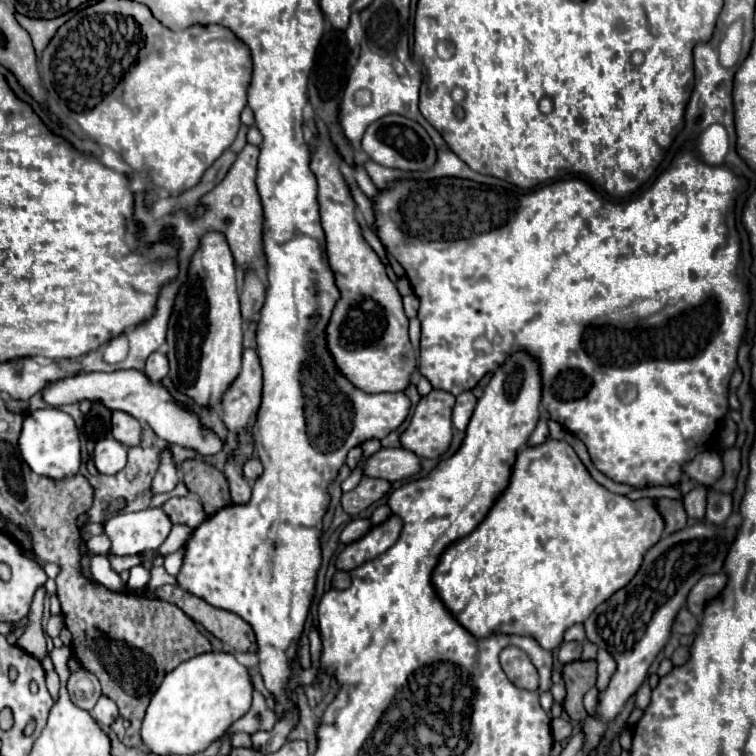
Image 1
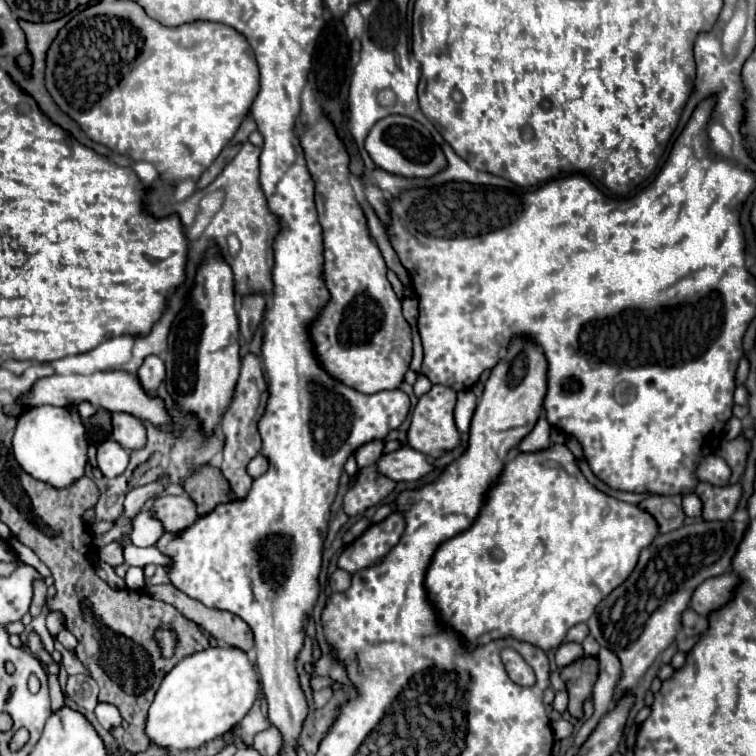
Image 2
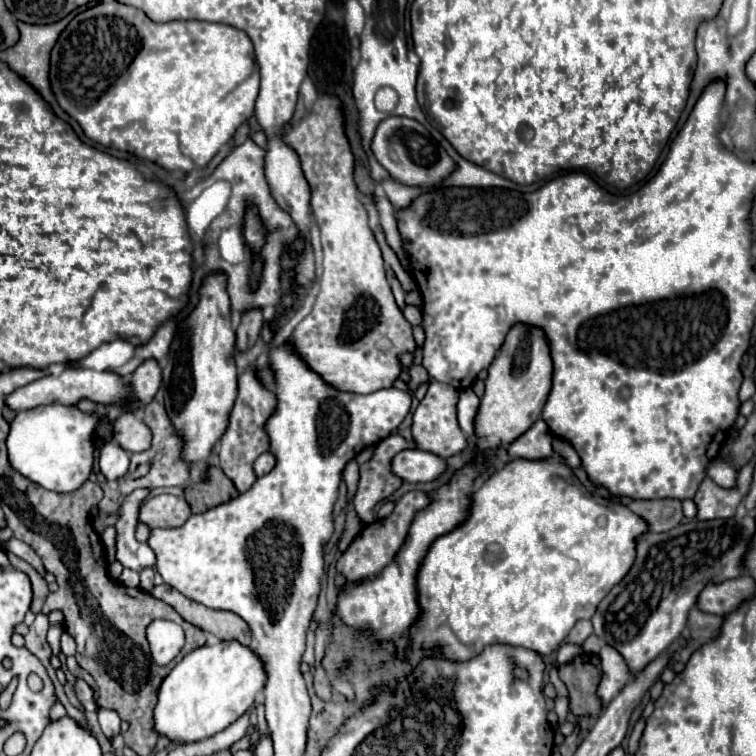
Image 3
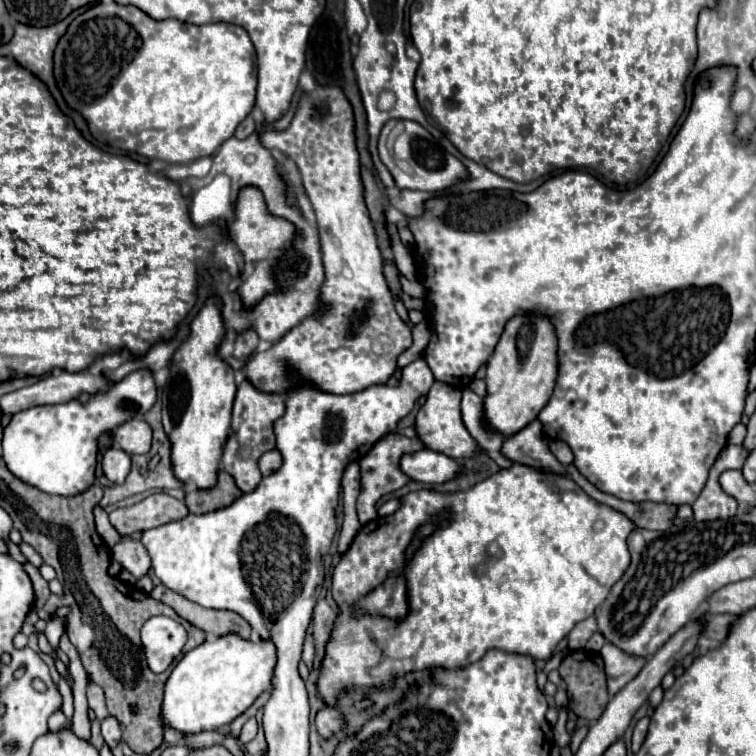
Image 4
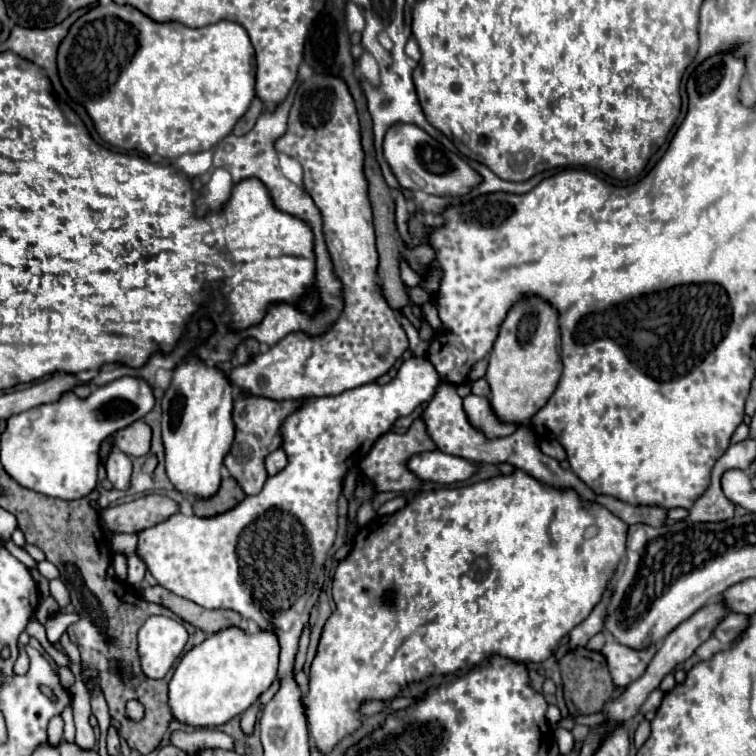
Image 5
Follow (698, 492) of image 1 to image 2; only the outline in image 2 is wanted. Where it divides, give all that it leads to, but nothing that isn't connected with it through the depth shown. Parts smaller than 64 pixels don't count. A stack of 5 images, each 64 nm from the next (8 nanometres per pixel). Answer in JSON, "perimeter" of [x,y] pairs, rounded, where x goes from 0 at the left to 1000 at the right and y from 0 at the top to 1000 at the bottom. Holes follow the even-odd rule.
{"perimeter":[[[915,651],[915,653],[907,653],[907,656],[905,656],[905,672],[907,672],[907,680],[910,680],[913,685],[921,685],[921,683],[926,683],[926,680],[929,680],[929,661],[923,659],[923,653],[921,653],[921,651]],[[921,661],[923,661],[923,667],[921,667]],[[923,669],[926,669],[926,677],[918,677]]]}

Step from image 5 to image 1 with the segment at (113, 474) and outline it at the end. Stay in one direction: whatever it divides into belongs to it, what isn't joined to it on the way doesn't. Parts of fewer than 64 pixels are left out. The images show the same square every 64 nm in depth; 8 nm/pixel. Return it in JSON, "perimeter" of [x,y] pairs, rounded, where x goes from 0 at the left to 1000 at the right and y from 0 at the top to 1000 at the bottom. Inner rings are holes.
{"perimeter":[[[148,577],[135,579],[124,590],[124,616],[132,627],[153,627],[167,616],[167,590]]]}

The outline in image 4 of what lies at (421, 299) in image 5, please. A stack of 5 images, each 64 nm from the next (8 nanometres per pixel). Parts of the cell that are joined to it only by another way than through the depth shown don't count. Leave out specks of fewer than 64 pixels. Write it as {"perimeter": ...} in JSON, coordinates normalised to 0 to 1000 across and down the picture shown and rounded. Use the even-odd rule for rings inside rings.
{"perimeter":[[[529,362],[529,378],[534,381],[534,389],[561,394],[561,381],[558,381],[558,376],[556,376],[556,373],[550,373],[550,370],[545,373],[545,370],[540,370],[537,365],[532,365],[532,362]]]}

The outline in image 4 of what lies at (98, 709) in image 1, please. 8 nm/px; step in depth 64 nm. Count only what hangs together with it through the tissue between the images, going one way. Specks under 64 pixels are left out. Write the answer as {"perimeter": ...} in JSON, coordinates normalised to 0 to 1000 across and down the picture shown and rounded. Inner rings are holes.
{"perimeter":[[[143,947],[143,950],[135,952],[135,974],[138,974],[138,979],[146,989],[151,989],[159,981],[161,966],[159,966],[159,958],[151,947]]]}

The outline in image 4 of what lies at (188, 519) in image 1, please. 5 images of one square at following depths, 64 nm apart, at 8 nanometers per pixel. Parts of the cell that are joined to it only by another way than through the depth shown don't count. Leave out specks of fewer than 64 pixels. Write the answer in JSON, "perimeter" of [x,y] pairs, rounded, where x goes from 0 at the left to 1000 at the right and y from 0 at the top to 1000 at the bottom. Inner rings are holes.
{"perimeter":[[[212,651],[196,656],[193,661],[177,669],[148,675],[146,690],[164,709],[177,706],[183,701],[198,701],[214,693],[225,693],[228,688],[241,688],[246,680],[249,675],[241,661],[233,661],[225,653]]]}

